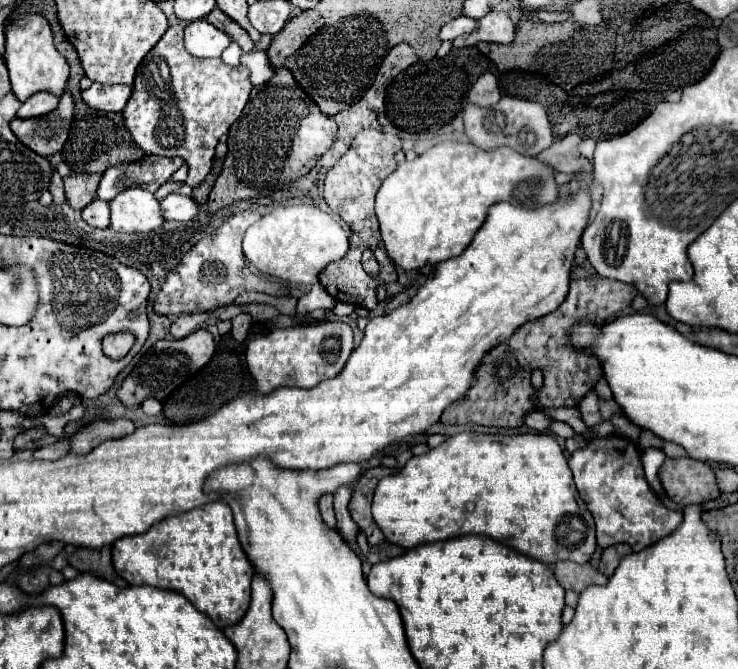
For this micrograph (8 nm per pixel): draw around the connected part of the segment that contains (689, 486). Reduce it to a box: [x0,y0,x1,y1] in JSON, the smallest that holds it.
[658,458,720,506]

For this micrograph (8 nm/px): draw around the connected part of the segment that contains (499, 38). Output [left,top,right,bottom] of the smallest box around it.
[452,12,514,48]

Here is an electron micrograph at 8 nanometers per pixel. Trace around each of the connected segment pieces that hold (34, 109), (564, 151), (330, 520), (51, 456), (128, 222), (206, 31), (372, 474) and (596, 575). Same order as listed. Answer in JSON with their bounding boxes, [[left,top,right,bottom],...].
[[18,92,60,118],[536,134,592,174],[320,494,336,528],[34,440,68,460],[110,188,162,232],[184,20,232,58],[350,468,384,546],[554,560,608,594]]

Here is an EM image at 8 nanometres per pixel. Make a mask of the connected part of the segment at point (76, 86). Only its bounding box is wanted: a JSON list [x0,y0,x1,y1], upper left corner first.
[58,40,142,174]

